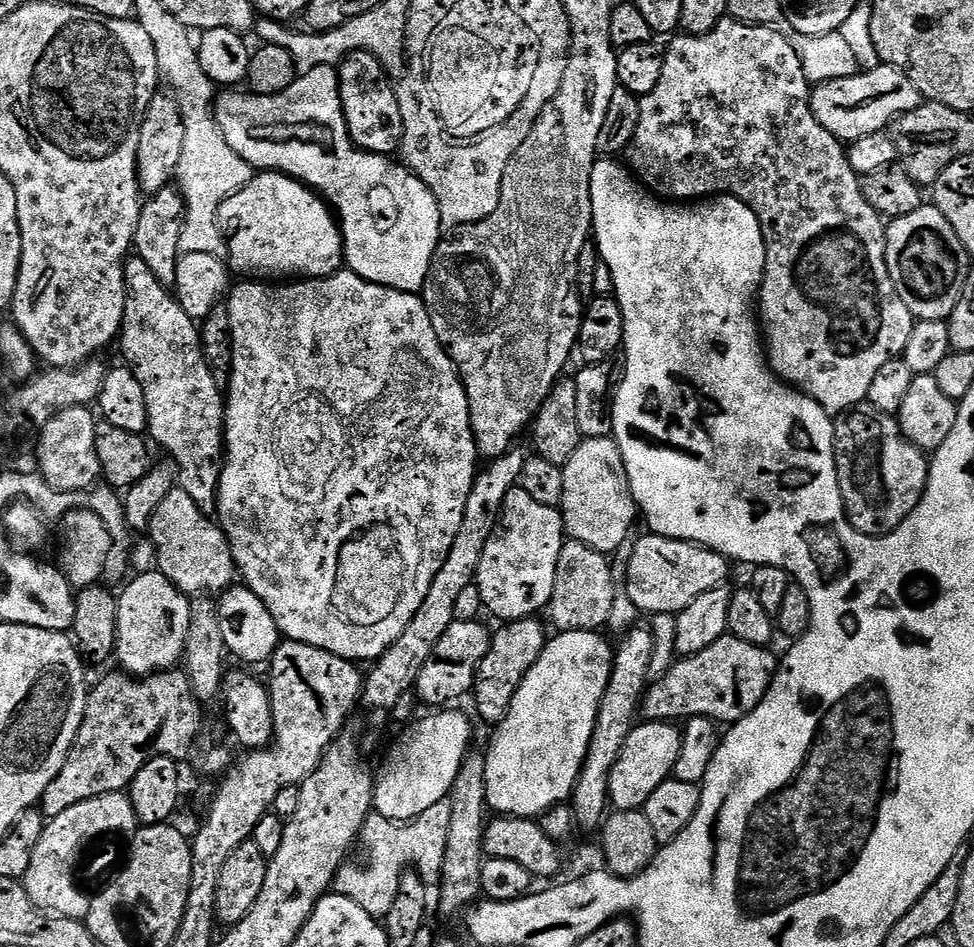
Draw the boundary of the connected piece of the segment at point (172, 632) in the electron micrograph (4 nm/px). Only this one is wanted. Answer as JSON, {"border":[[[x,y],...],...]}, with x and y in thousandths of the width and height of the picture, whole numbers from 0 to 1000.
{"border":[[[163,602],[146,604],[121,629],[121,669],[118,696],[128,711],[141,716],[158,710],[177,707],[186,700],[191,682],[191,665],[195,665],[195,634],[169,610]]]}

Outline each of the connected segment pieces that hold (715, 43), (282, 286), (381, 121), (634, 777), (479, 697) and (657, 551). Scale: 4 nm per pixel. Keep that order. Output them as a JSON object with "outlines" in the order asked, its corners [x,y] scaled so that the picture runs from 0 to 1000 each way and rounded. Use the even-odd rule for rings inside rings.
{"outlines":[[[[744,19],[741,23],[737,23],[737,27],[733,27],[733,32],[729,32],[720,38],[694,36],[687,42],[690,43],[687,44],[686,51],[684,46],[682,64],[680,65],[680,82],[676,82],[676,91],[671,91],[671,95],[667,95],[667,99],[657,102],[655,137],[651,137],[651,146],[647,146],[645,155],[641,157],[639,162],[640,168],[643,170],[644,176],[647,178],[650,187],[656,190],[657,193],[665,200],[666,204],[672,205],[675,208],[685,209],[690,213],[718,213],[724,209],[734,207],[753,207],[761,211],[766,218],[770,218],[770,222],[774,222],[774,226],[782,239],[784,259],[789,265],[786,268],[786,281],[784,282],[784,299],[781,300],[778,309],[778,338],[782,343],[783,358],[786,360],[786,379],[793,392],[796,393],[806,405],[816,408],[820,413],[824,414],[826,418],[831,418],[836,424],[843,427],[852,437],[870,437],[890,423],[891,417],[893,416],[893,408],[900,397],[901,391],[906,391],[906,386],[910,386],[910,382],[914,382],[927,373],[930,361],[934,361],[934,353],[936,352],[936,343],[938,341],[938,336],[934,332],[934,327],[930,327],[930,319],[926,319],[926,315],[920,313],[918,298],[914,294],[912,282],[910,281],[910,268],[908,267],[909,233],[899,225],[897,218],[893,218],[893,213],[889,213],[889,207],[885,205],[885,196],[883,195],[884,187],[880,186],[879,181],[873,175],[868,153],[856,141],[852,141],[852,137],[848,137],[848,133],[844,133],[840,129],[840,125],[836,125],[836,120],[834,119],[834,107],[832,105],[832,90],[825,77],[825,68],[819,61],[819,57],[815,53],[812,41],[810,41],[808,37],[804,38],[801,32],[793,27],[764,25],[760,21]]],[[[350,285],[342,291],[333,291],[329,296],[309,295],[307,298],[246,298],[237,305],[232,317],[232,324],[238,341],[238,397],[234,400],[232,421],[230,424],[230,495],[226,502],[222,541],[228,550],[232,568],[236,572],[238,588],[242,595],[245,611],[269,636],[273,636],[273,644],[277,644],[277,653],[285,661],[289,673],[314,678],[323,684],[335,686],[352,697],[359,697],[368,701],[372,698],[384,699],[403,680],[417,661],[421,661],[421,654],[429,648],[429,640],[433,640],[437,627],[441,624],[441,615],[446,615],[446,606],[454,602],[454,593],[458,593],[458,585],[462,585],[462,577],[466,577],[466,568],[470,568],[470,559],[474,556],[474,543],[478,543],[478,526],[483,526],[483,517],[489,508],[491,497],[491,478],[489,464],[485,457],[483,433],[480,432],[480,417],[476,404],[472,402],[472,395],[468,392],[468,383],[460,377],[460,371],[450,361],[450,353],[446,353],[446,340],[441,340],[441,332],[437,327],[434,316],[426,308],[414,308],[396,302],[388,302],[373,296],[368,289]]],[[[373,53],[358,55],[347,69],[347,79],[349,107],[359,147],[375,161],[406,162],[415,151],[415,130],[407,97],[392,65],[388,65],[384,57]]],[[[665,760],[650,768],[643,779],[643,788],[639,788],[639,796],[634,796],[634,805],[630,805],[626,813],[624,843],[631,856],[651,857],[660,854],[667,838],[671,838],[671,834],[676,834],[676,830],[680,830],[680,826],[693,816],[699,776],[699,770],[693,763],[680,760]]],[[[553,654],[521,656],[513,664],[505,667],[505,681],[495,695],[495,703],[489,710],[489,752],[502,767],[514,765],[524,754],[524,741],[528,741],[528,733],[532,733],[532,724],[540,716],[540,712],[552,699],[561,679],[559,663]]],[[[664,565],[652,571],[639,616],[640,624],[644,625],[657,648],[667,646],[670,652],[696,648],[704,644],[704,640],[708,640],[713,631],[725,627],[725,623],[740,620],[746,614],[743,611],[747,608],[749,592],[740,583],[722,579],[720,574],[711,574],[709,570]]]]}

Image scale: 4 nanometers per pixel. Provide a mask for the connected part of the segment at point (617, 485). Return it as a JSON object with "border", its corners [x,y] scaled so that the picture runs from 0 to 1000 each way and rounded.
{"border":[[[619,460],[609,465],[597,464],[593,475],[578,492],[577,530],[579,564],[610,581],[629,585],[650,563],[649,552],[655,549],[653,528],[649,525],[643,492],[631,464]]]}

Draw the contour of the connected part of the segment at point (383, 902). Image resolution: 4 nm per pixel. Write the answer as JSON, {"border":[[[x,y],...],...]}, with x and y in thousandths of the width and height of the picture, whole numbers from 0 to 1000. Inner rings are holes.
{"border":[[[458,847],[450,848],[415,869],[402,867],[383,855],[376,864],[369,886],[369,890],[374,891],[374,904],[378,909],[375,912],[355,910],[345,920],[344,945],[368,952],[368,957],[381,967],[392,969],[400,965],[415,921],[428,921],[436,933],[451,935],[454,908],[458,906],[458,881],[462,881],[462,851]]]}

